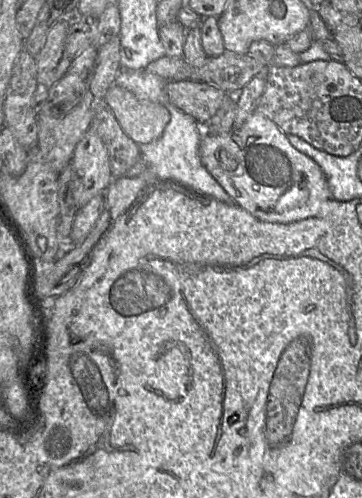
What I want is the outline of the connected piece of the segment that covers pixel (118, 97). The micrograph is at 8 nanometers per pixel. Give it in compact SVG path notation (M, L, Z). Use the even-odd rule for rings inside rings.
M114 83L106 92L105 103L124 132L139 145L158 139L170 120L165 106L139 99Z

